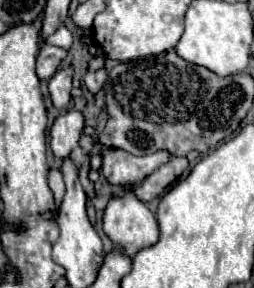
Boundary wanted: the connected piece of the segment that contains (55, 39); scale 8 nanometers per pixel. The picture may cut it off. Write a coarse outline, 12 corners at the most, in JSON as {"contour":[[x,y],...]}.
{"contour":[[60,27],[48,43],[70,49],[72,33]]}

